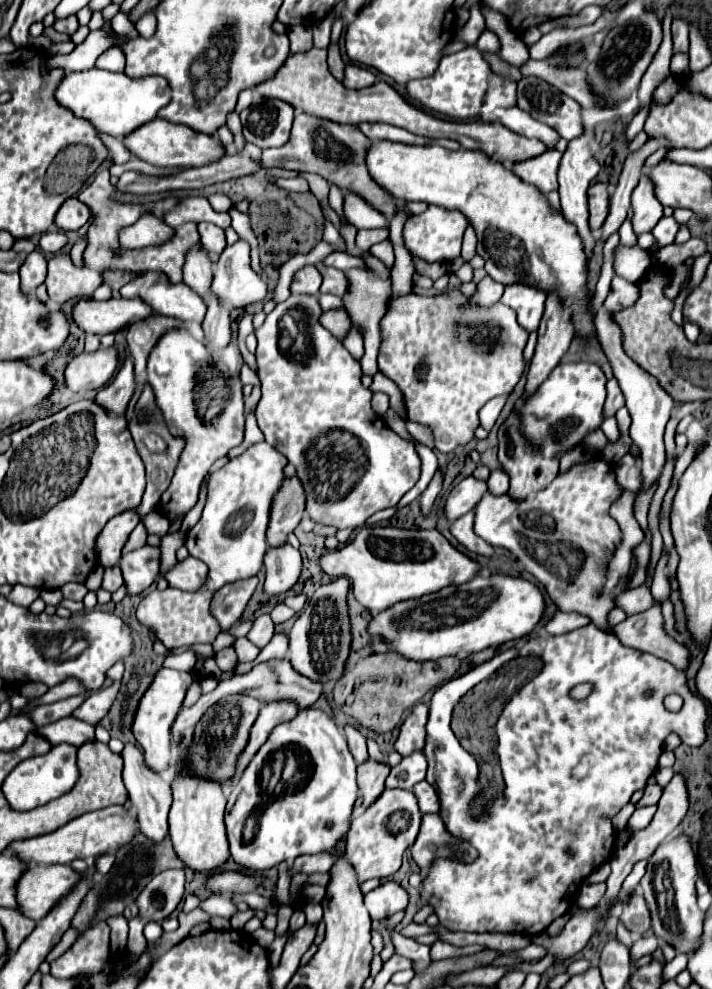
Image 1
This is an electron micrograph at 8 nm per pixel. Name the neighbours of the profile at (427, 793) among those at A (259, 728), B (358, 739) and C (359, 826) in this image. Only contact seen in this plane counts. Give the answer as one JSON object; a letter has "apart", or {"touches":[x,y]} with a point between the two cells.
{"A":"apart","B":"apart","C":{"touches":[417,801]}}

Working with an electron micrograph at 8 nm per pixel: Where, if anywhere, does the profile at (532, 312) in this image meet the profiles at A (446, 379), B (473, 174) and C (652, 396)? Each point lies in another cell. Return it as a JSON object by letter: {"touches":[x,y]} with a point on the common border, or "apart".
{"A":{"touches":[516,316]},"B":{"touches":[528,283]},"C":"apart"}

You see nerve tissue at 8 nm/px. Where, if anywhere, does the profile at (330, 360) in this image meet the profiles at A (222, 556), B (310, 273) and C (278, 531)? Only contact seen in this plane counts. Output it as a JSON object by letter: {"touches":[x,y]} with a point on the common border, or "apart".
{"A":{"touches":[277,450]},"B":{"touches":[304,294]},"C":{"touches":[303,491]}}

